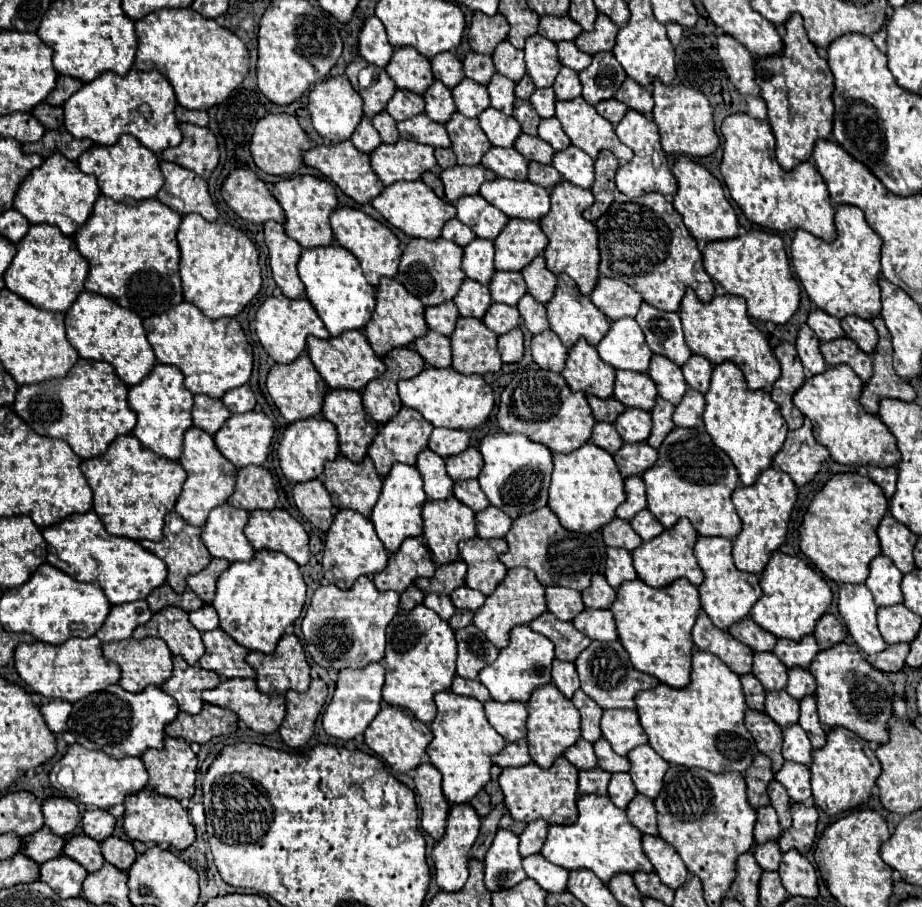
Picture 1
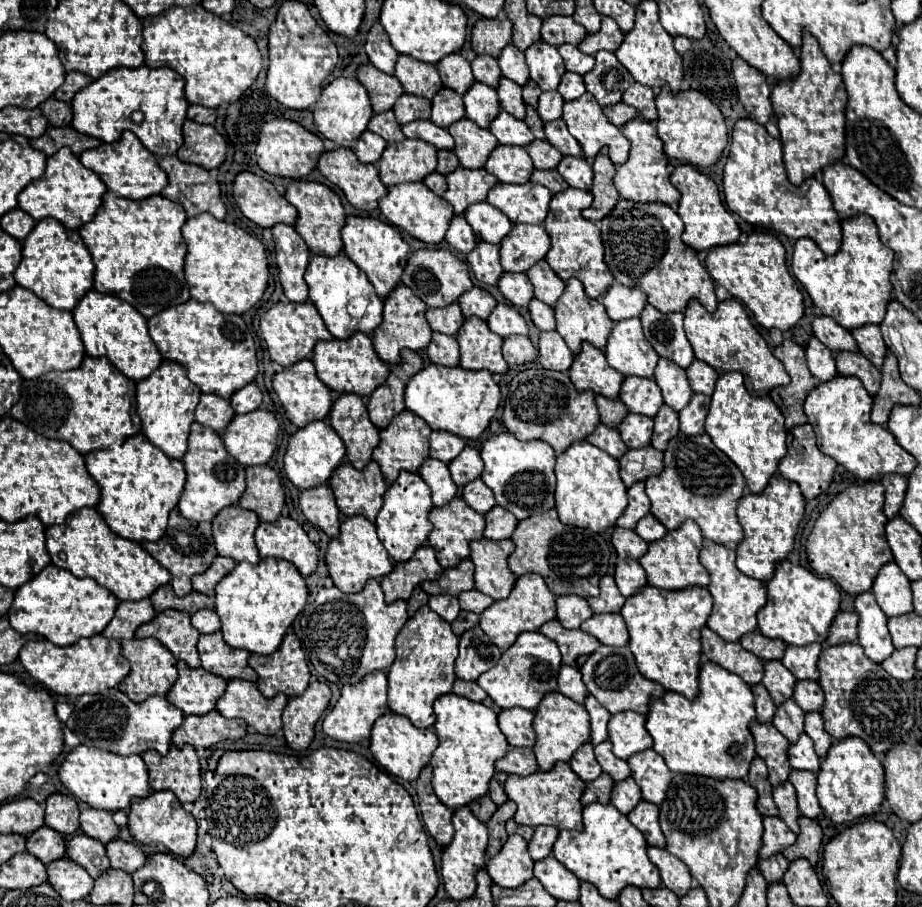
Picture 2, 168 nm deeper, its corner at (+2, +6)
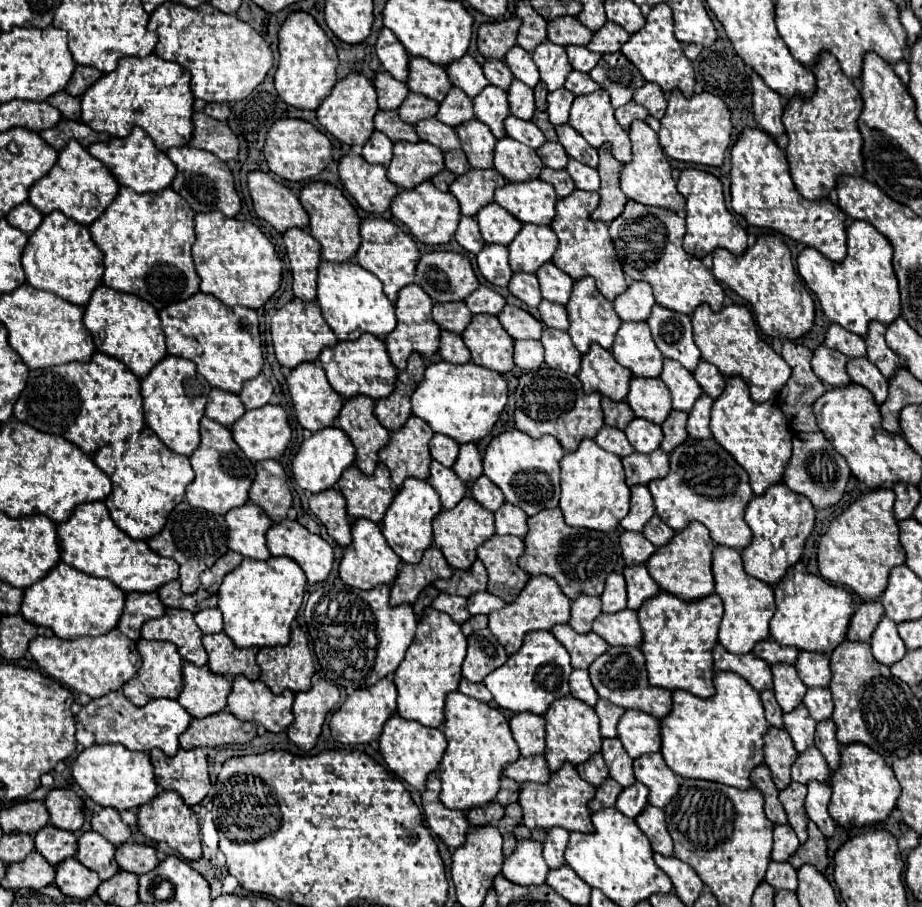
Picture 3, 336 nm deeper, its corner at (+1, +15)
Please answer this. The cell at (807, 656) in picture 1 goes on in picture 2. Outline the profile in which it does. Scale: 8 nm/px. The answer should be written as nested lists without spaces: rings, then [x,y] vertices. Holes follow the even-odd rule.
[[[813,642],[813,646],[787,646],[783,654],[783,666],[787,666],[797,680],[817,680],[817,658],[821,652],[821,644]]]

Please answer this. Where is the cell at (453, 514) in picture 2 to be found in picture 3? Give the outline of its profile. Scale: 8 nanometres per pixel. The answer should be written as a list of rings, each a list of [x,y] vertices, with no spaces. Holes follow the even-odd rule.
[[[464,497],[454,509],[442,511],[434,519],[434,545],[444,553],[446,561],[454,569],[462,569],[462,571],[470,571],[470,567],[476,559],[476,547],[482,545],[484,541],[488,541],[494,533],[496,533],[494,531],[494,513],[484,509],[472,497]]]

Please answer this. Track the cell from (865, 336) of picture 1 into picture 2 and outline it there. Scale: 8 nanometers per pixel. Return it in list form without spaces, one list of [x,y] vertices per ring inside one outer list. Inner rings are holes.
[[[865,324],[851,334],[857,340],[859,352],[879,368],[885,358],[885,342],[881,338],[881,328],[877,324]]]

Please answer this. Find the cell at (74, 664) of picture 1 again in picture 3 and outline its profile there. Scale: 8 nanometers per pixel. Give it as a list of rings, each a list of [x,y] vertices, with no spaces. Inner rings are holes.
[[[118,629],[110,631],[102,637],[76,637],[76,639],[60,639],[60,637],[34,637],[30,641],[30,653],[34,661],[46,671],[50,677],[60,681],[62,685],[86,693],[92,699],[104,697],[110,691],[122,689],[122,685],[136,677],[142,659],[138,647],[132,639],[128,639]]]

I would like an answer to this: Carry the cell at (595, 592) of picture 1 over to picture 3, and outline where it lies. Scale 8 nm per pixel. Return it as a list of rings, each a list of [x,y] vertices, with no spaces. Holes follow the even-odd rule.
[[[610,573],[602,593],[602,613],[618,613],[626,609],[626,581],[620,573]]]

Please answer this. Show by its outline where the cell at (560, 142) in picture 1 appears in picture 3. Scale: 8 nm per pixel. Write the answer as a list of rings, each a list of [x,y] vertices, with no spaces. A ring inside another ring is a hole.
[[[560,125],[556,127],[556,133],[558,133],[558,141],[562,143],[562,147],[572,159],[588,167],[598,165],[598,151],[580,133],[576,133],[576,129],[572,129],[570,125]]]

